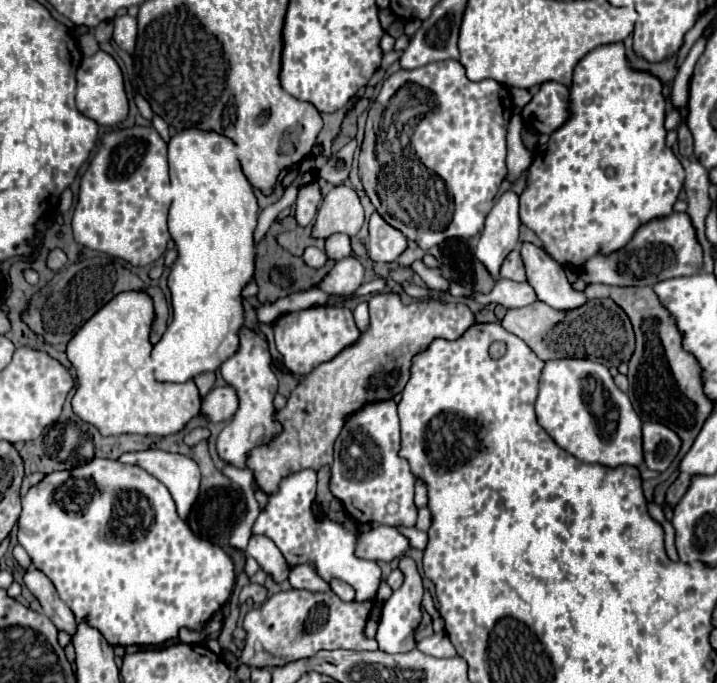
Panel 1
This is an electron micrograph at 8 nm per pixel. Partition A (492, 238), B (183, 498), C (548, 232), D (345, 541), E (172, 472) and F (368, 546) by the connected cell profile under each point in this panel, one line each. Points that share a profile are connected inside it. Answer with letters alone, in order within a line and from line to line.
A
B E
C
D
F

